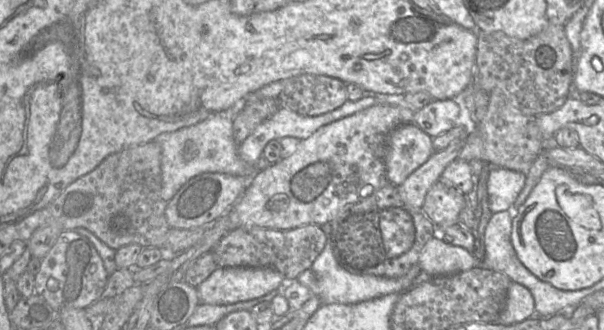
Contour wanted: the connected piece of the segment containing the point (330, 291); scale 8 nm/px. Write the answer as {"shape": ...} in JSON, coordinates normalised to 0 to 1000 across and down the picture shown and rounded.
{"shape":[[[545,676],[530,688],[535,688],[541,709],[538,748],[515,809],[500,824],[492,839],[492,848],[500,864],[510,870],[520,894],[525,894],[531,906],[533,924],[550,918],[588,921],[627,903],[646,888],[667,888],[669,882],[684,873],[682,848],[697,824],[697,812],[692,800],[682,806],[672,830],[659,842],[642,842],[611,830],[583,830],[565,809],[553,776]]]}

